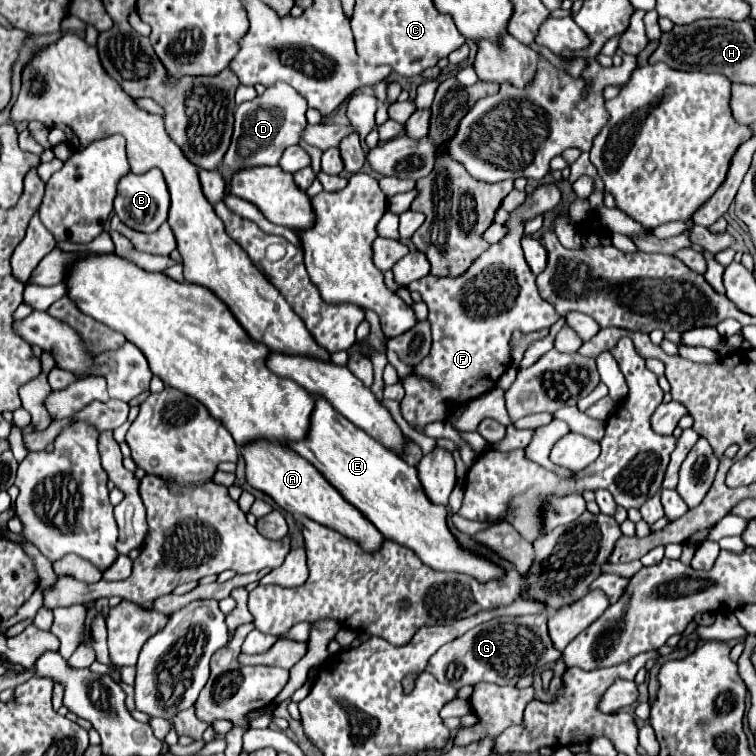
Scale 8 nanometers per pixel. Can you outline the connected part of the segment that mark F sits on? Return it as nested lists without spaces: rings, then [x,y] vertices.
[[[546,184],[534,190],[532,196],[528,196],[526,204],[522,204],[516,212],[512,212],[510,222],[506,228],[510,234],[500,240],[498,244],[492,244],[472,266],[468,272],[464,272],[458,278],[436,278],[432,274],[412,282],[408,290],[418,290],[424,304],[428,306],[428,322],[432,326],[432,348],[430,354],[412,368],[412,372],[404,378],[400,378],[406,394],[400,402],[400,412],[404,420],[414,428],[416,432],[422,432],[426,424],[430,422],[444,422],[450,412],[454,412],[458,406],[468,404],[470,400],[486,394],[492,390],[498,382],[498,378],[506,372],[506,368],[512,362],[512,346],[510,336],[514,330],[520,330],[522,334],[530,334],[536,330],[550,328],[554,322],[558,322],[556,310],[548,302],[544,302],[536,290],[536,276],[528,270],[528,264],[522,256],[520,238],[524,236],[522,222],[528,218],[534,218],[538,214],[544,214],[560,202],[560,190],[556,184]]]

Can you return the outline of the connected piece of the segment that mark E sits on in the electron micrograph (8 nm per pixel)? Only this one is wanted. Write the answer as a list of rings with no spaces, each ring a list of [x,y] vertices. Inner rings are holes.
[[[316,396],[312,430],[308,430],[308,438],[304,438],[304,442],[296,442],[292,450],[314,464],[318,472],[344,496],[344,500],[360,510],[384,538],[414,550],[430,568],[470,574],[480,582],[500,578],[504,574],[500,566],[458,546],[446,526],[446,508],[436,506],[426,498],[416,468],[408,466],[386,446],[380,446],[374,438],[368,438],[364,430],[356,430],[356,426],[346,418],[340,418],[324,398]]]

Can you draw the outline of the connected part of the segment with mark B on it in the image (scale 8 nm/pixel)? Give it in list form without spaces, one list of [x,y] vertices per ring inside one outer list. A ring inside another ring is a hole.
[[[150,170],[146,174],[128,174],[118,184],[118,196],[114,200],[116,216],[132,230],[138,232],[156,232],[168,220],[170,194],[160,170]]]

